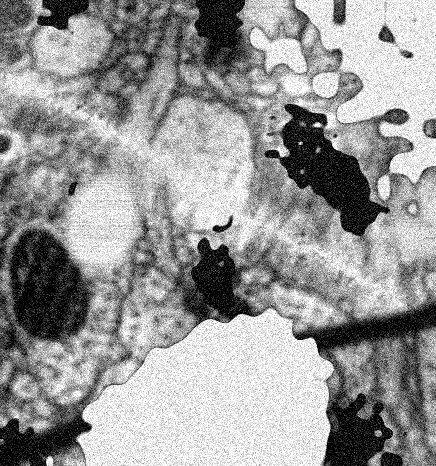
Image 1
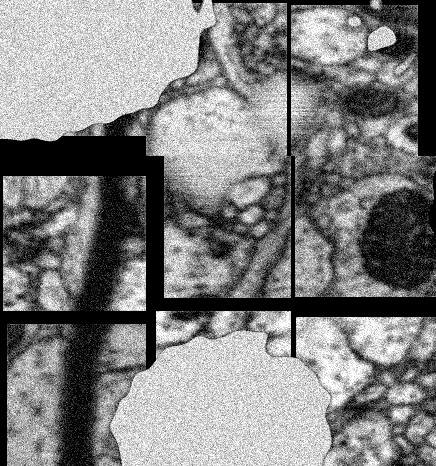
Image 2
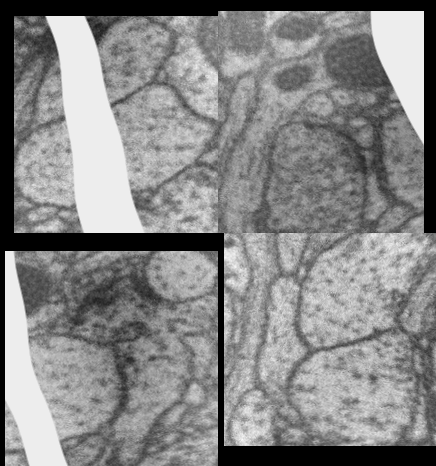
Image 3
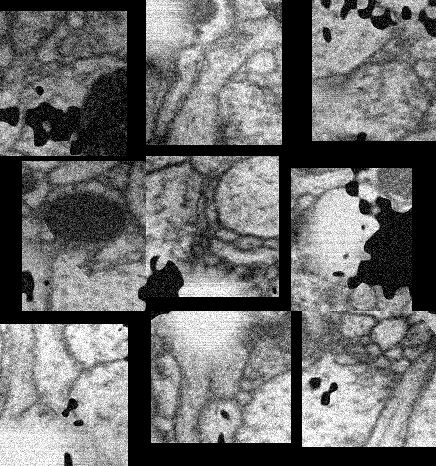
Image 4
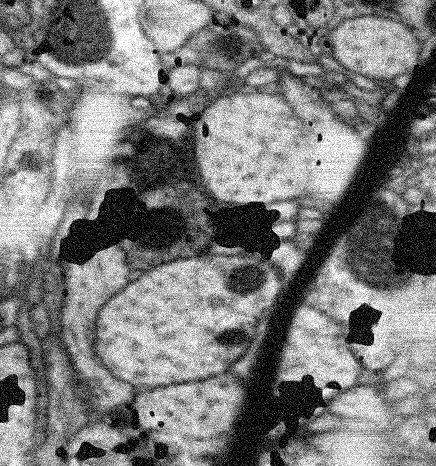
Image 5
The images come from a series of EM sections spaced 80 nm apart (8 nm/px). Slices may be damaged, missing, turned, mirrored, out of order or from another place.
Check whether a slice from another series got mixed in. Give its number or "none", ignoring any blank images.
none

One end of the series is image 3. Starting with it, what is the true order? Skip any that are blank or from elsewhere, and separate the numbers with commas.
3, 4, 2, 1, 5

